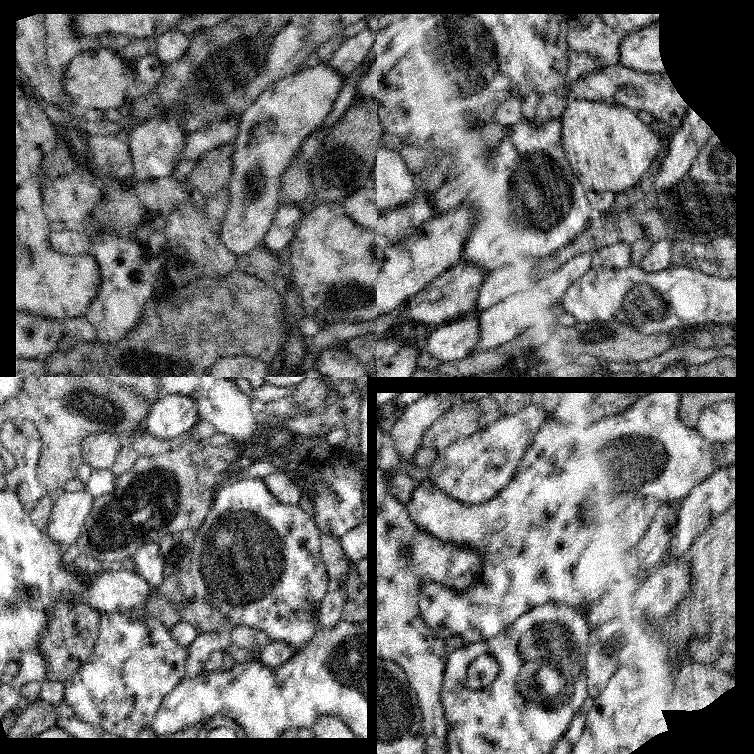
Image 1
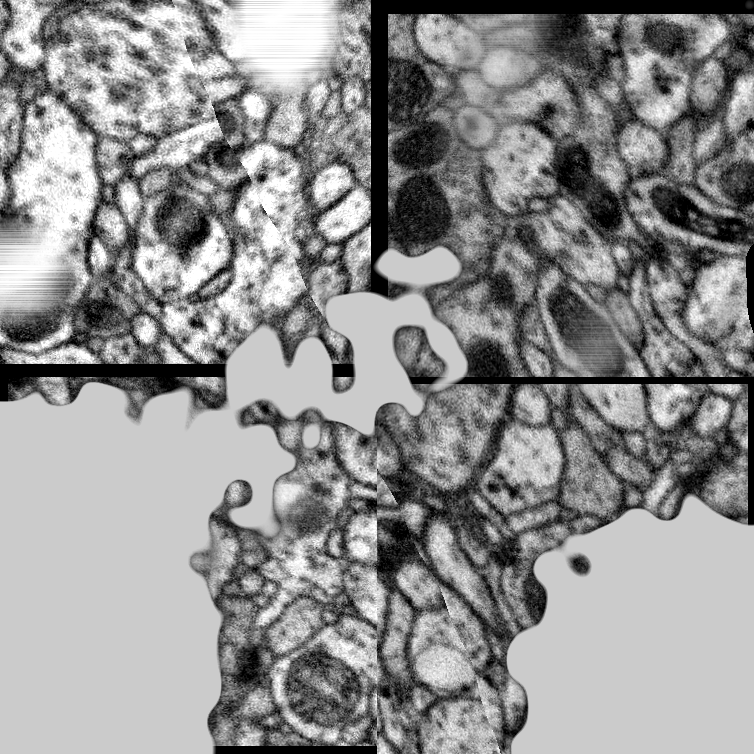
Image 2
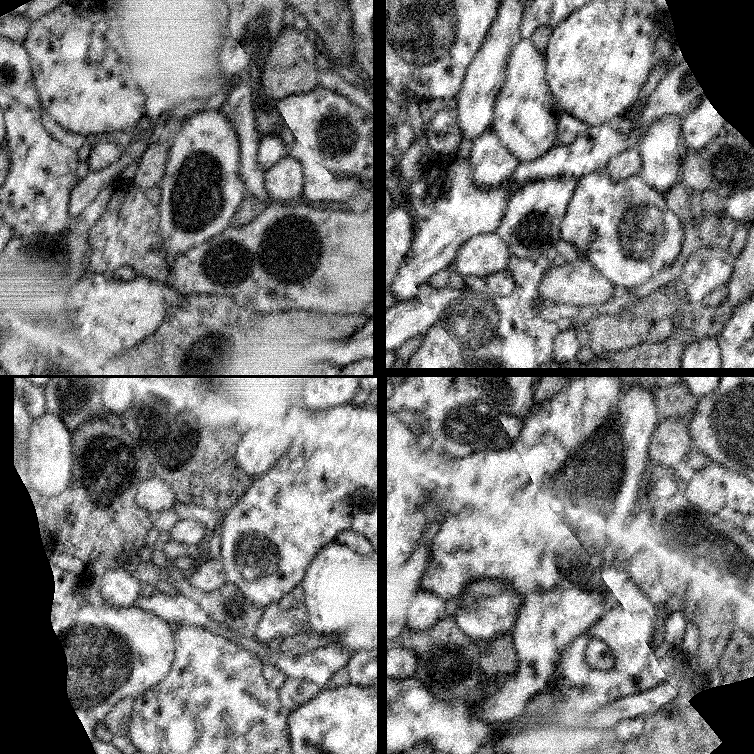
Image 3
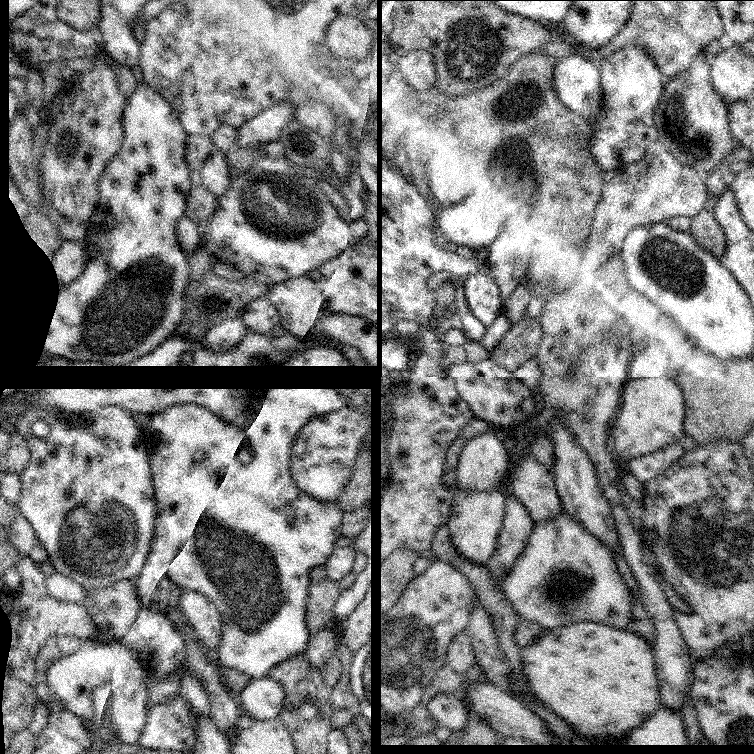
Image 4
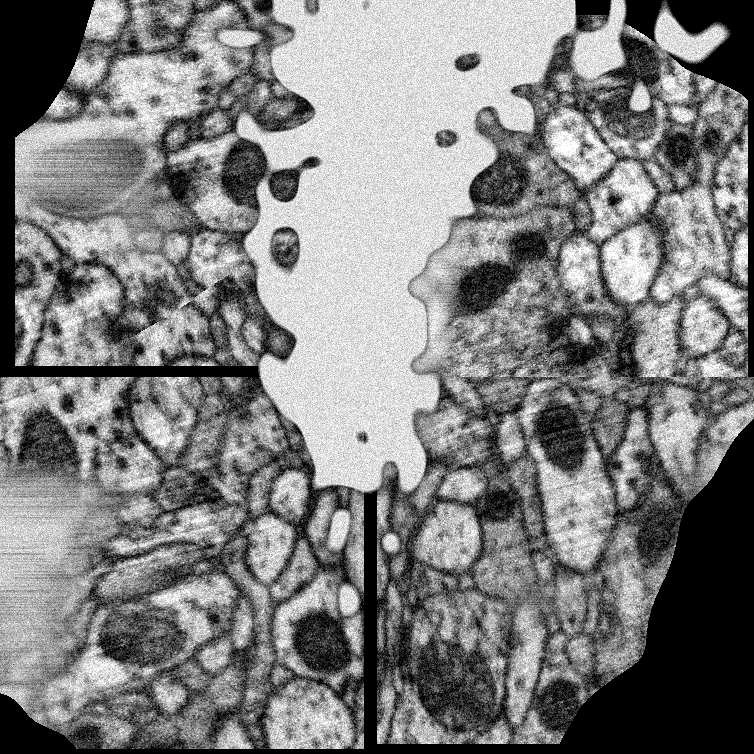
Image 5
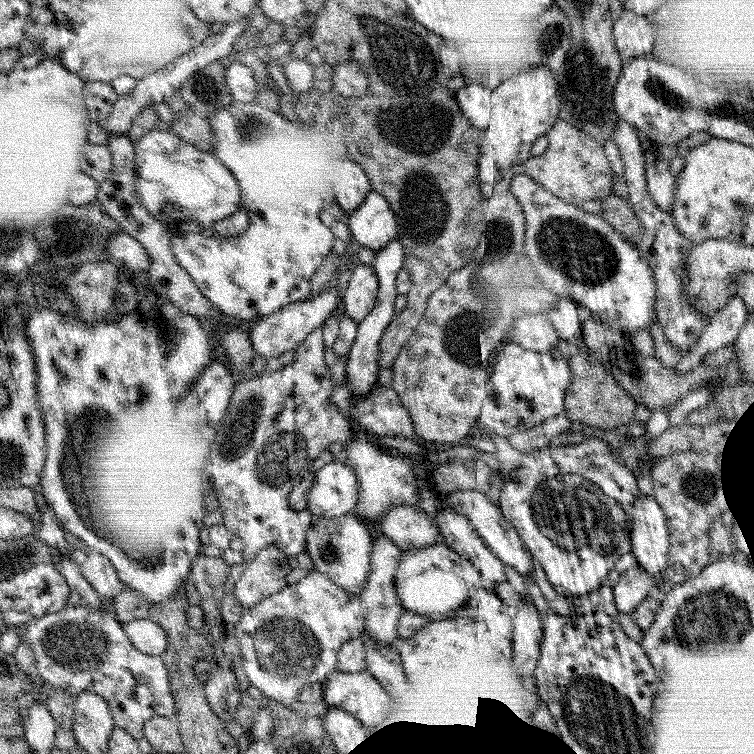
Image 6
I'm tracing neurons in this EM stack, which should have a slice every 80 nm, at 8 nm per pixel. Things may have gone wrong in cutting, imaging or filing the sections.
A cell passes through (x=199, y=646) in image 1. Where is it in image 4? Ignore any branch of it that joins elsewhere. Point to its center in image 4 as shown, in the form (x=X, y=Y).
(x=215, y=175)

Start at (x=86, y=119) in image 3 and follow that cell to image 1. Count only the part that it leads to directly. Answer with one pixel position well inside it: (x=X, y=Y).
(x=98, y=78)

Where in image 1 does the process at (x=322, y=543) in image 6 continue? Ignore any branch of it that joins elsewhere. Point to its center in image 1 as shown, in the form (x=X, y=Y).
(x=499, y=324)

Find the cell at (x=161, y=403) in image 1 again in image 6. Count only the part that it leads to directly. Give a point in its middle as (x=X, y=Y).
(x=348, y=182)

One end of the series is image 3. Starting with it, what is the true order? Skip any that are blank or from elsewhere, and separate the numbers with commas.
3, 6, 2, 4, 5, 1

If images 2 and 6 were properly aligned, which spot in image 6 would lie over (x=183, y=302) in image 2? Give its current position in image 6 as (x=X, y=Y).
(x=194, y=233)

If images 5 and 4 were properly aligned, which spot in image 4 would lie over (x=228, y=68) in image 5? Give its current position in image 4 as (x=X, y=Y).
(x=171, y=137)

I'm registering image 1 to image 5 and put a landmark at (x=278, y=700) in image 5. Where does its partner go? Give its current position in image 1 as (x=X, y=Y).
(x=614, y=186)

